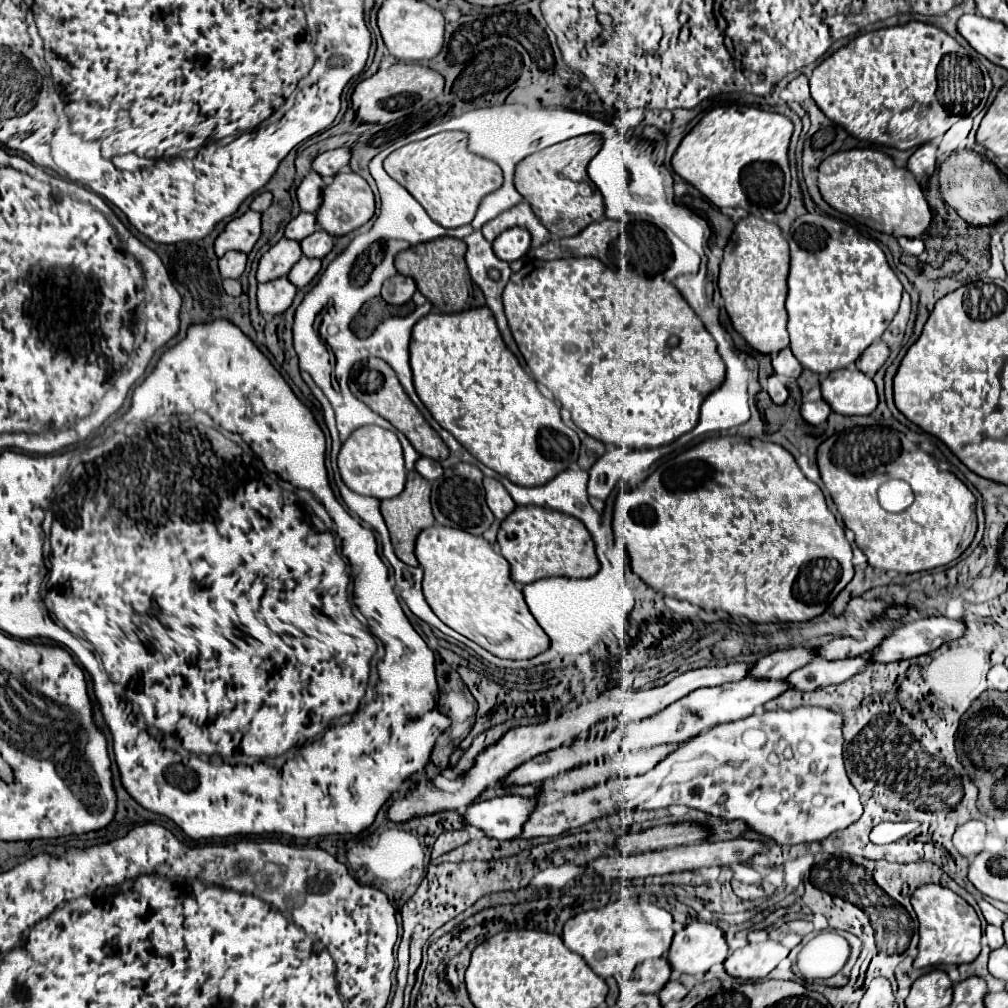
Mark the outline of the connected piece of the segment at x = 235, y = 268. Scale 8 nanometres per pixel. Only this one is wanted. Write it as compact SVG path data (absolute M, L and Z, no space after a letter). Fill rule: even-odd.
M229 251L219 259L219 273L223 279L239 279L241 273L245 271L245 263L247 263L247 255Z

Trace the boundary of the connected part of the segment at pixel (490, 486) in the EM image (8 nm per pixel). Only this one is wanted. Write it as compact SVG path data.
M485 477L483 487L485 487L485 499L487 499L489 509L499 521L503 521L515 509L515 501L511 499L511 495L505 491L505 487L497 479Z

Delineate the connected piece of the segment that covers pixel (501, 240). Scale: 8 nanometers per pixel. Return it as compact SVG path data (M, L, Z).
M513 227L503 231L495 241L493 241L493 251L499 259L511 263L521 259L531 247L531 235L523 227Z

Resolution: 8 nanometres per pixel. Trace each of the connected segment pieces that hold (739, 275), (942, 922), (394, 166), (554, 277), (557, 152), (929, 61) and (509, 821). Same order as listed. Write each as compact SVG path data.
M747 215L729 237L719 271L719 293L725 309L737 333L755 351L776 356L781 349L789 347L787 333L787 275L789 275L789 245L783 239L775 223L767 223L761 217Z
M923 885L911 895L911 905L919 921L919 953L913 961L915 969L937 967L945 963L971 963L981 951L981 923L975 909L957 893L943 885Z
M445 131L445 133L431 135L431 137L423 139L423 141L413 141L409 145L393 151L385 159L383 167L399 185L403 185L421 203L421 207L427 211L427 215L435 223L439 223L441 227L447 227L447 229L471 223L475 213L477 213L477 207L479 207L481 199L503 185L503 173L497 167L497 163L487 161L487 159L483 159L479 155L473 155L467 149L467 135L463 131Z
M569 257L557 261L529 259L521 271L511 275L503 291L503 305L505 305L509 329L521 351L521 357L517 359L521 367L534 379L541 393L558 405L562 421L566 426L577 425L579 429L583 429L587 435L591 435L601 443L613 443L629 449L651 449L651 447L669 445L673 439L681 437L683 433L691 431L691 427L695 427L695 423L699 421L699 407L705 395L715 391L715 387L719 387L719 383L723 383L725 379L725 363L717 353L717 345L713 337L707 333L707 329L703 327L701 319L693 313L689 303L681 297L673 281L674 279L667 281L661 275L645 277L645 275L635 274L635 271L613 271L607 269L603 263L599 263L599 259L595 257Z
M601 135L573 137L529 155L515 167L515 189L531 205L535 217L543 223L543 227L547 227L553 239L577 235L587 225L603 219L603 197L587 175L587 165L599 153L601 143Z
M911 21L897 27L887 27L855 37L847 47L841 47L811 73L811 97L819 109L853 137L887 145L895 149L919 147L935 137L941 137L951 125L965 117L975 117L977 103L987 105L991 93L991 77L983 65L983 57L969 45L961 45L943 29Z
M501 795L493 799L483 799L465 809L463 825L475 827L491 839L513 839L521 833L533 807L533 799L523 799L519 795Z

